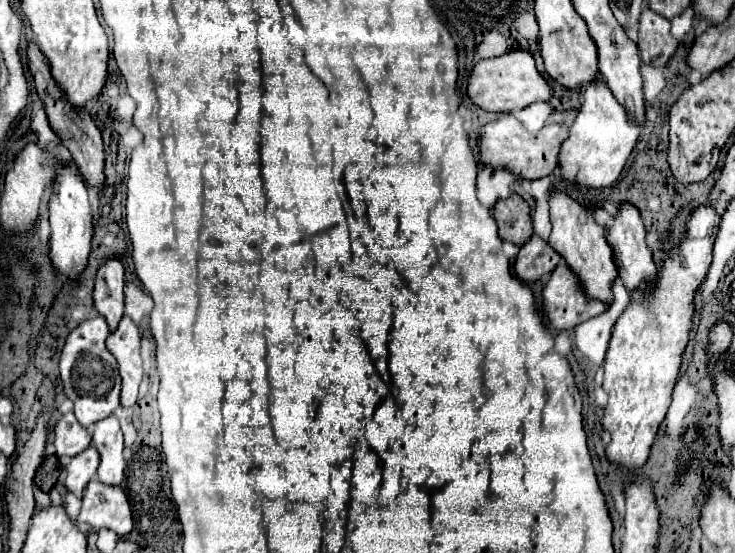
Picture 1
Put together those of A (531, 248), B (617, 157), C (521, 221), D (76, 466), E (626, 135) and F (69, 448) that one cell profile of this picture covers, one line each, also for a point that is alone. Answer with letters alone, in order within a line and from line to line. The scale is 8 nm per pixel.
A
B E
C
D
F

